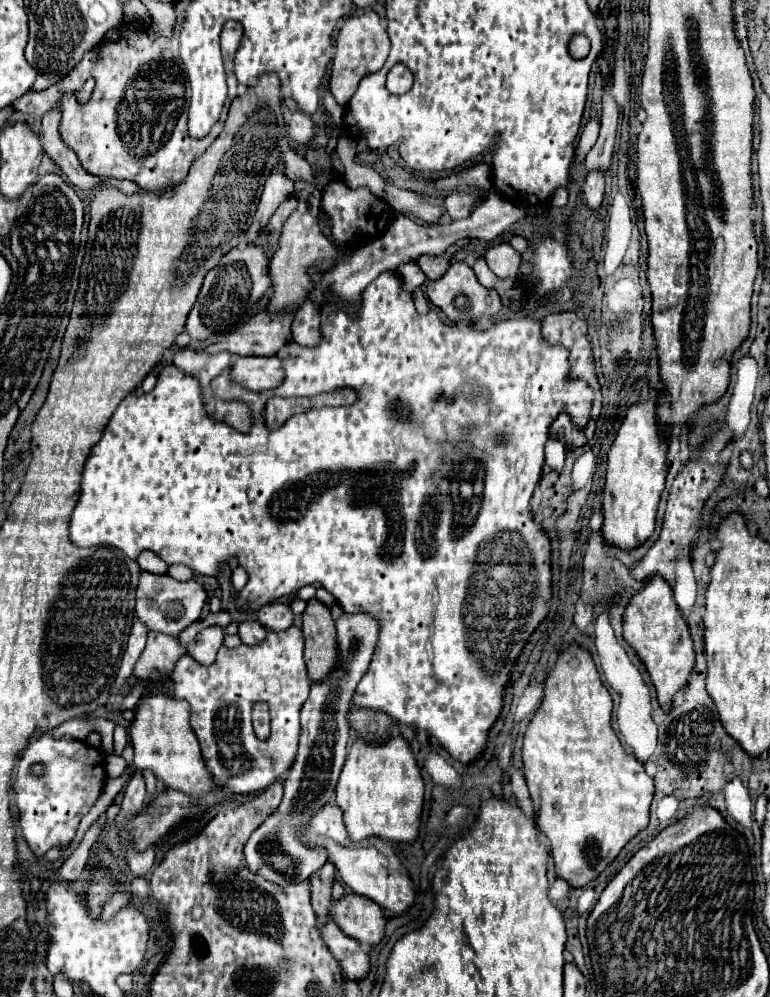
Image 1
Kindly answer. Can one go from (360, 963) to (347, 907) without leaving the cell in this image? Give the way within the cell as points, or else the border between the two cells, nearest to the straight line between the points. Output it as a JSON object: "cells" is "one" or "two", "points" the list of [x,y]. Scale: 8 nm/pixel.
{"cells":"two","points":[[330,920],[335,921],[335,925],[338,925],[346,936],[351,936],[354,940],[357,940],[357,943],[370,948]]}

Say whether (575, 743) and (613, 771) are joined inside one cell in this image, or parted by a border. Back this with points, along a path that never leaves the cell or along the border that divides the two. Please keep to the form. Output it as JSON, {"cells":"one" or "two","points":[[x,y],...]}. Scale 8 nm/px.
{"cells":"one","points":[[601,754]]}

